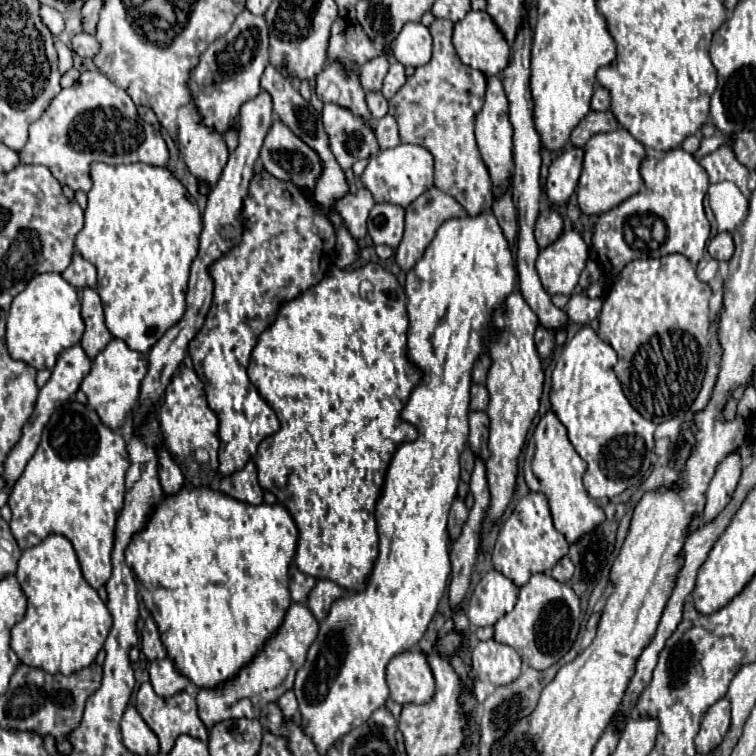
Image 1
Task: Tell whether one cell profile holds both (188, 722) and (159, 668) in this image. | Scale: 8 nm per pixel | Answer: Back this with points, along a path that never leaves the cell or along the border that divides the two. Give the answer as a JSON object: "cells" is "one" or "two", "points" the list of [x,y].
{"cells":"two","points":[[150,681],[154,692],[161,697],[170,697],[178,692],[190,689]]}

